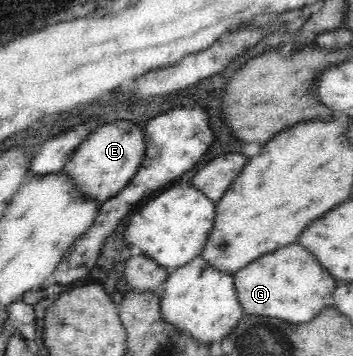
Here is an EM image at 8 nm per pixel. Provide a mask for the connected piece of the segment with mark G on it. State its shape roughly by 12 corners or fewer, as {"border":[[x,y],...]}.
{"border":[[298,241],[233,276],[244,316],[312,321],[337,281]]}

